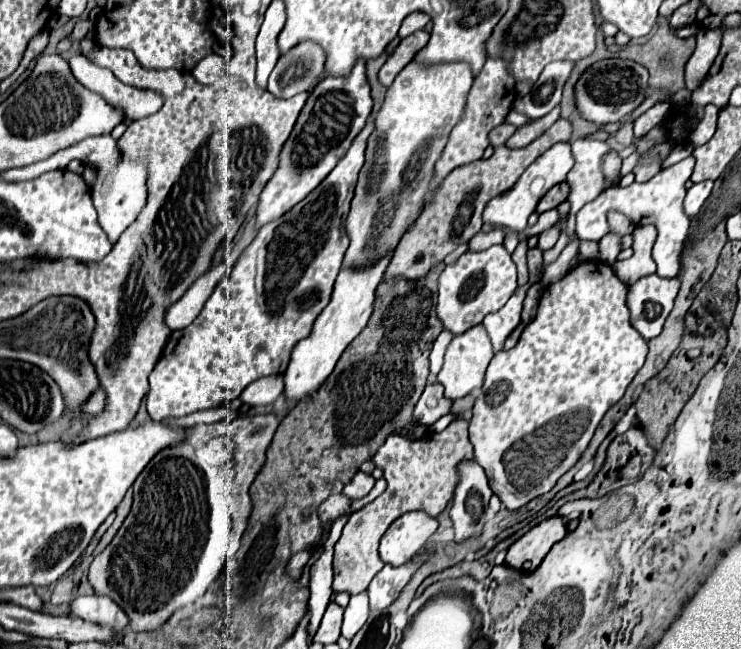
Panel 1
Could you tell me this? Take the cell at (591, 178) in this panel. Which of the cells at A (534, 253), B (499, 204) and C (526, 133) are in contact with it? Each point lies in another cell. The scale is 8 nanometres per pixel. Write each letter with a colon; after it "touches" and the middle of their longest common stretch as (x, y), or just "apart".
A: apart
B: touches (573, 162)
C: apart

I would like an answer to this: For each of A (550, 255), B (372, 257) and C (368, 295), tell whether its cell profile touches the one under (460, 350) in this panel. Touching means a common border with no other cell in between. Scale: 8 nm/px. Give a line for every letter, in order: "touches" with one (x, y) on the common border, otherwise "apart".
A: apart
B: apart
C: apart

